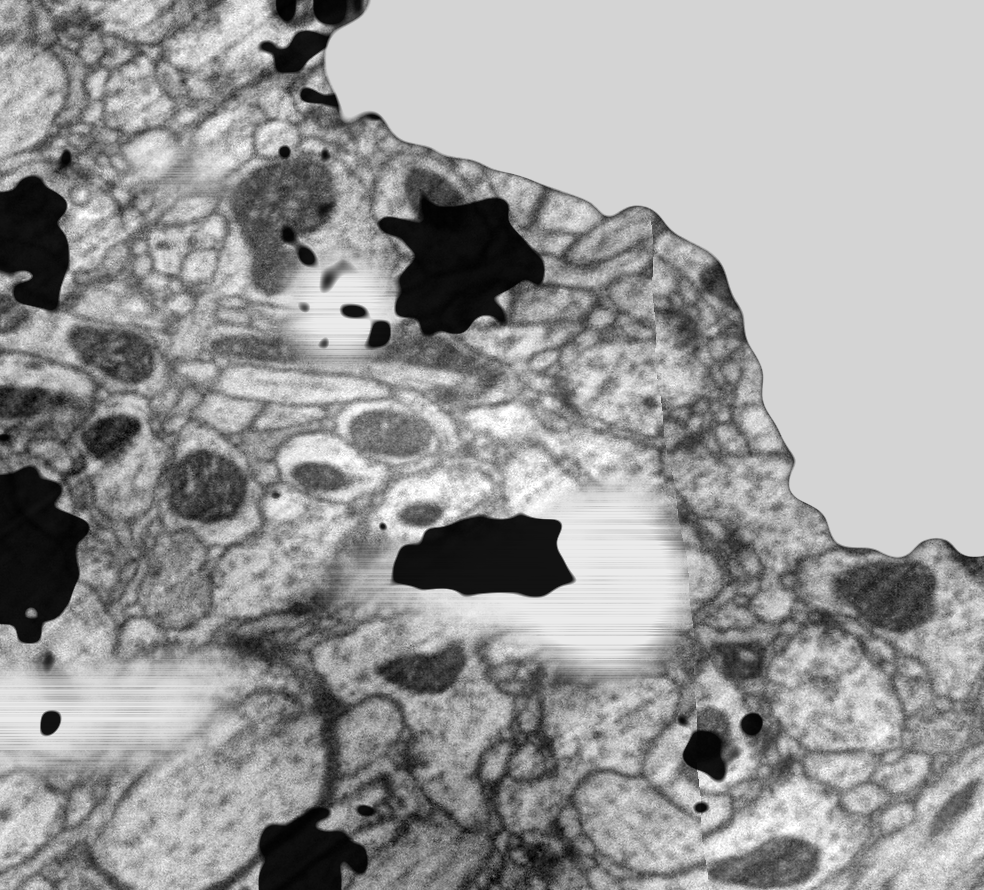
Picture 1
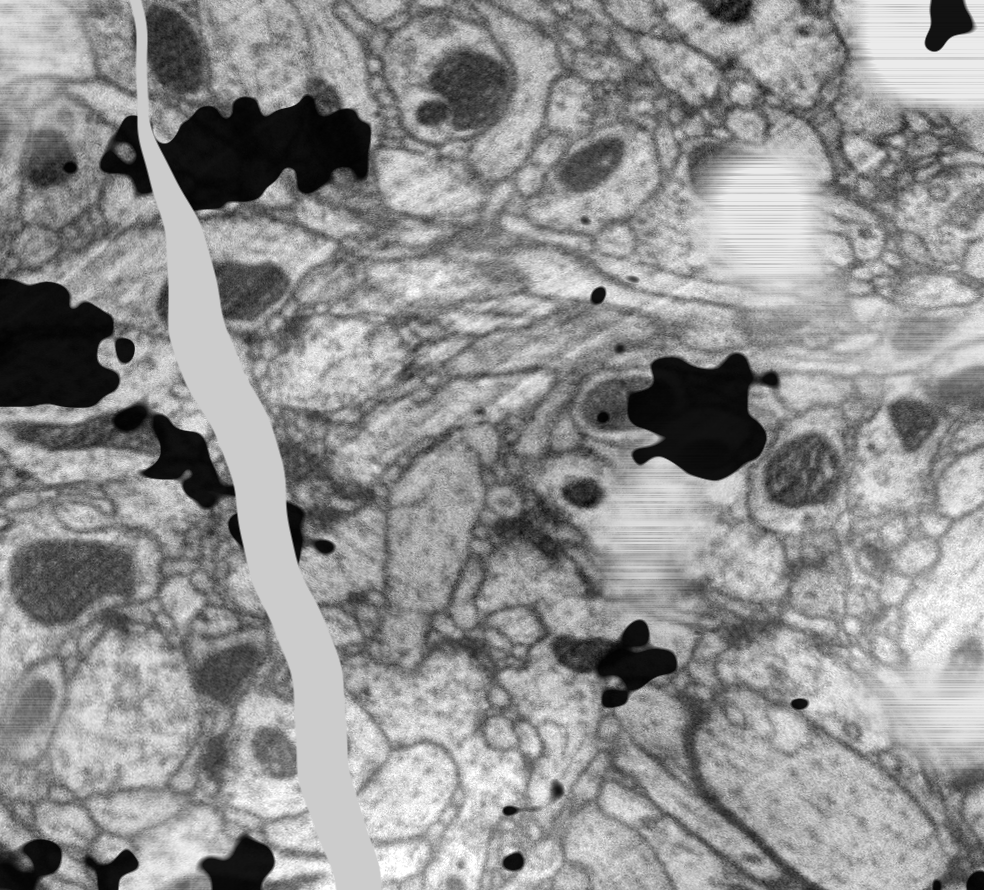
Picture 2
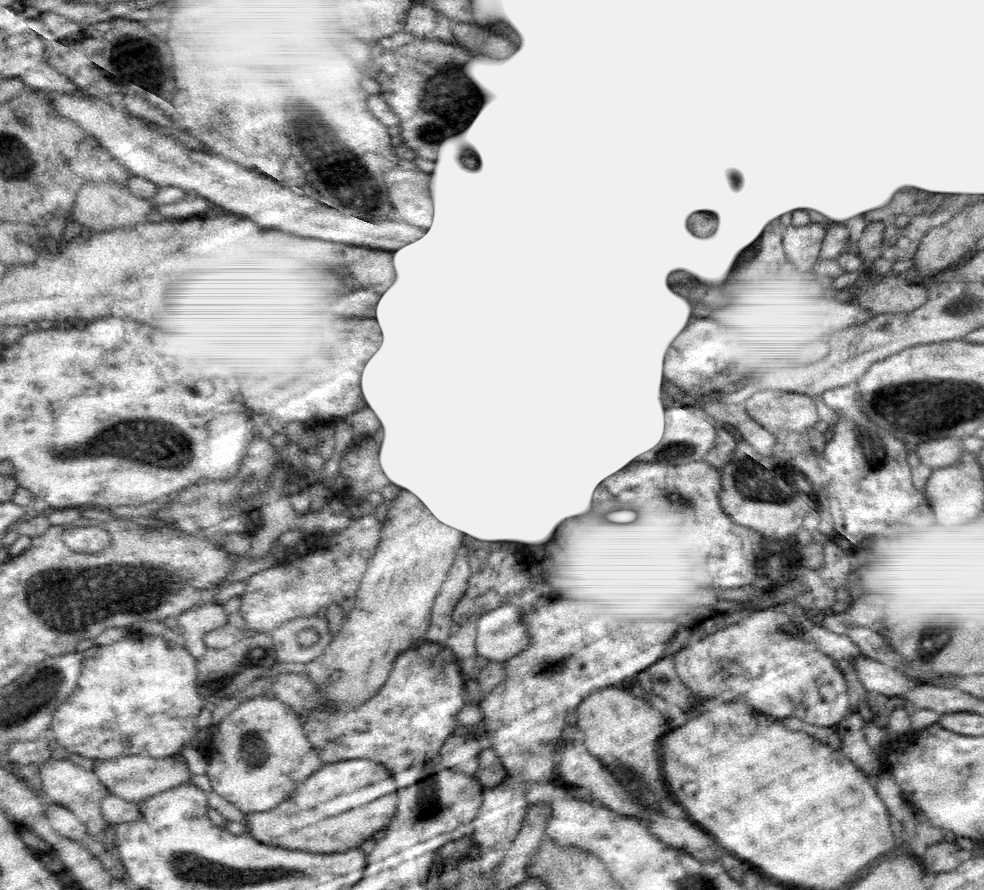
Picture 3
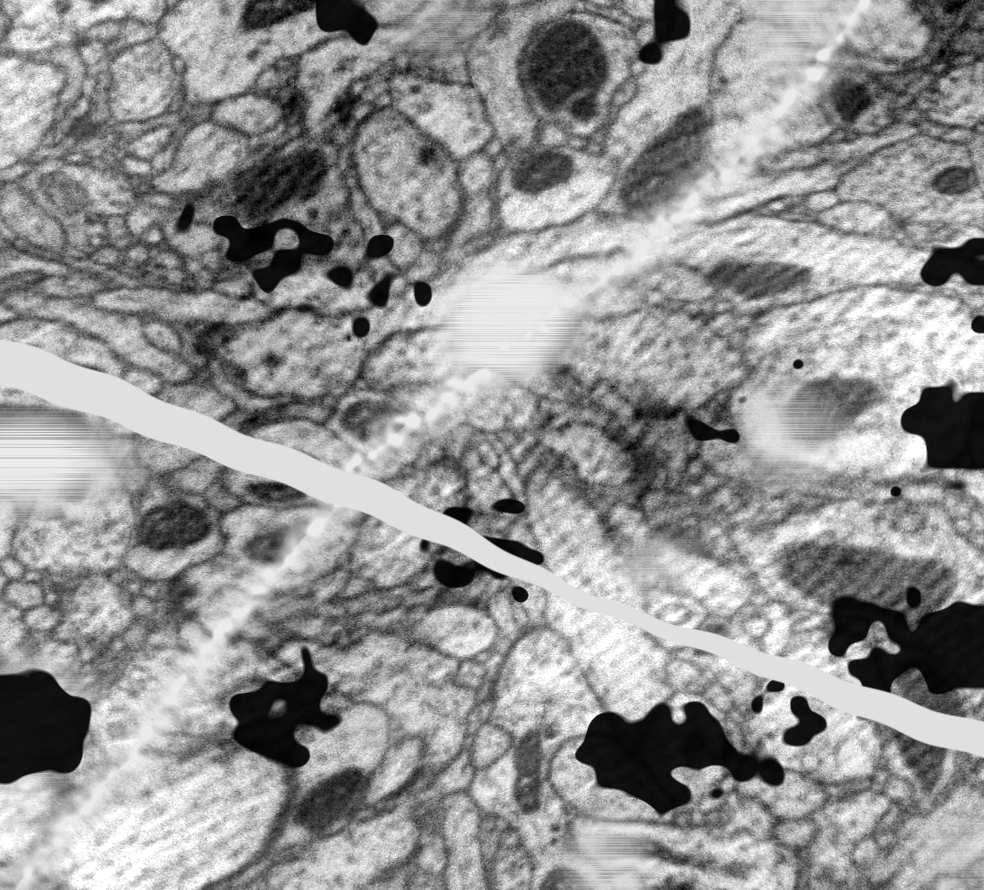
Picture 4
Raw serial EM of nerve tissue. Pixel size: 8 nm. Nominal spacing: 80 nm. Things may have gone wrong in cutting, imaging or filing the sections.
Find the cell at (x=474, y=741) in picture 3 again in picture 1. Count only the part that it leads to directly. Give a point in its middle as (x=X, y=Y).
(x=526, y=763)

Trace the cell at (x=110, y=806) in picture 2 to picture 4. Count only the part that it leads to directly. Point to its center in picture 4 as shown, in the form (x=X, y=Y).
(x=787, y=795)

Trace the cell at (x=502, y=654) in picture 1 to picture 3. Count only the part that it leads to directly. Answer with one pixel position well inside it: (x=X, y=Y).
(x=500, y=634)

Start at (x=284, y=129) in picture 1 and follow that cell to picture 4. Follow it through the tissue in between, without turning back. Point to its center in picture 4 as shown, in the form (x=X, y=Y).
(x=251, y=114)

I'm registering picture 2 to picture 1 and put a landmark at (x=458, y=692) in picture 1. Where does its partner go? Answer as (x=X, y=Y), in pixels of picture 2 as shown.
(x=550, y=668)

